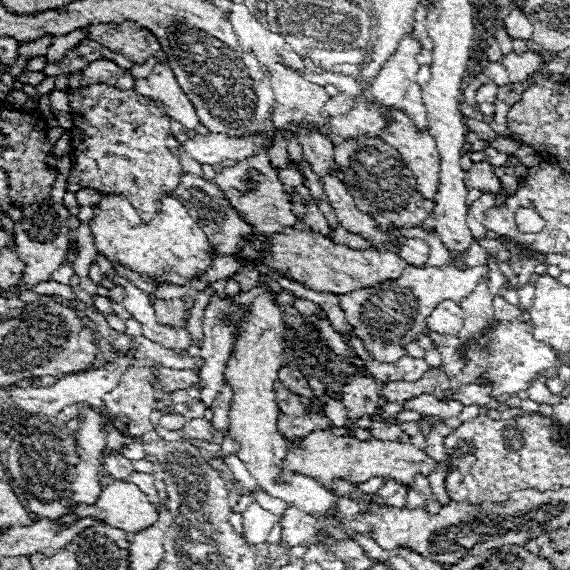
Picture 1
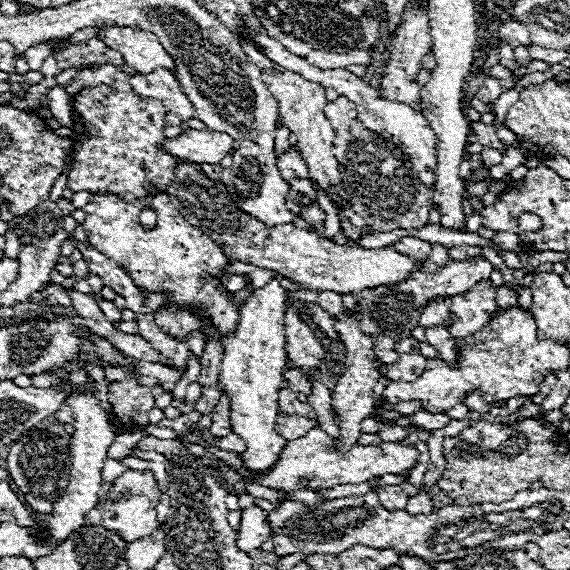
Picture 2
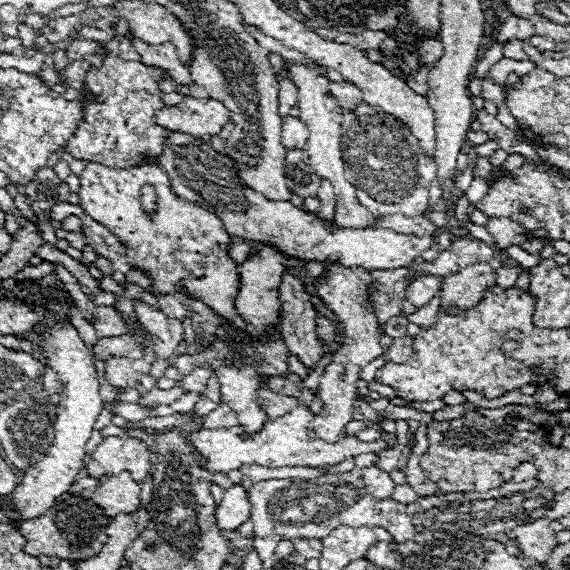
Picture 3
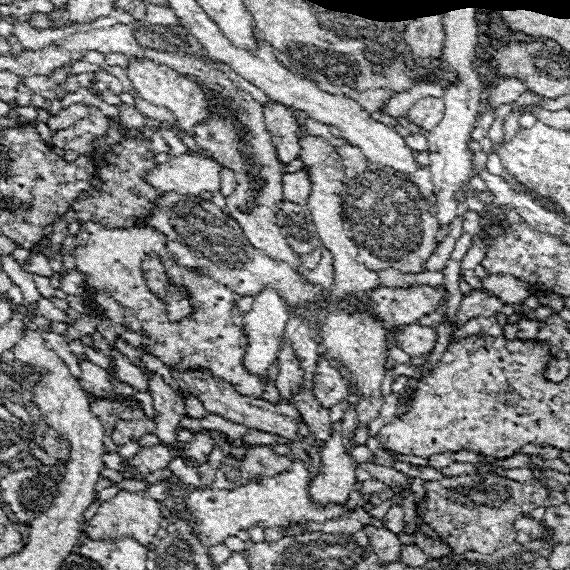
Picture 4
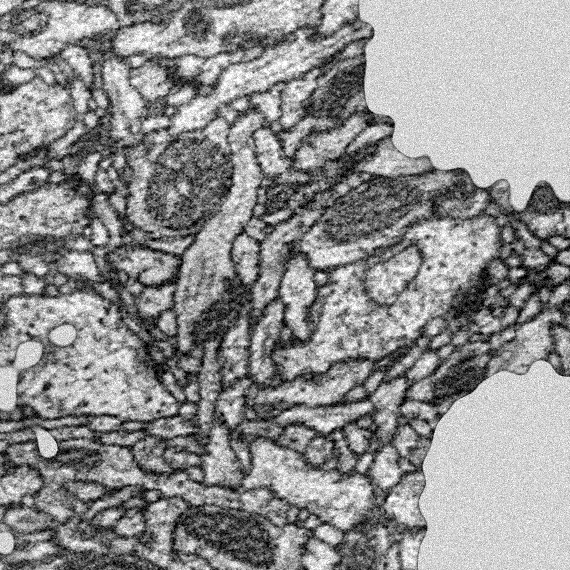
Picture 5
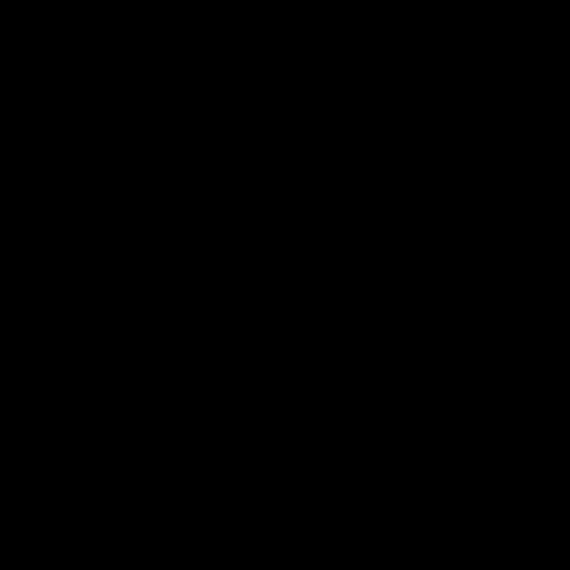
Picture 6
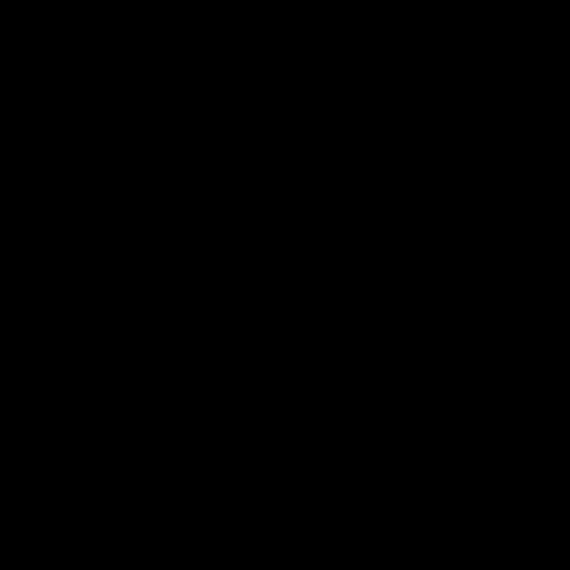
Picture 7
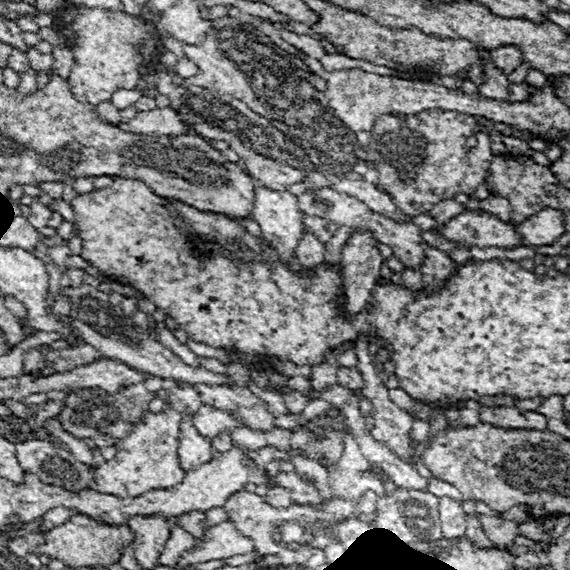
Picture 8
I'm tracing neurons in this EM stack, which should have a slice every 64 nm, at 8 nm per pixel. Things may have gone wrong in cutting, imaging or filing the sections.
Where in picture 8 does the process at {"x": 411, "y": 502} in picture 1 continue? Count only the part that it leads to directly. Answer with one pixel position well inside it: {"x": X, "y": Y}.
{"x": 452, "y": 517}

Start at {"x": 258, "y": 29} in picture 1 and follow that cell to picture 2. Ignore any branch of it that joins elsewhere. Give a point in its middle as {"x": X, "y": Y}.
{"x": 301, "y": 104}

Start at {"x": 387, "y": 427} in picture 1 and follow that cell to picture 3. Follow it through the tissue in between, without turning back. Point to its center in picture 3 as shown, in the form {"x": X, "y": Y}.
{"x": 395, "y": 413}

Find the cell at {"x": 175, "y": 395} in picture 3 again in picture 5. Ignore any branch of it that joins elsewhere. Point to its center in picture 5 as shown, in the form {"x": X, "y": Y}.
{"x": 409, "y": 447}

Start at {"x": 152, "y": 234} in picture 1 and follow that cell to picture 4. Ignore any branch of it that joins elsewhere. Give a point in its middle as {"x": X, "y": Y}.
{"x": 212, "y": 337}

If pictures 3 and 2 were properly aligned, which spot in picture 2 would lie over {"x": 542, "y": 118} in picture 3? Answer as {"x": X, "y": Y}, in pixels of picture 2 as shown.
{"x": 539, "y": 129}

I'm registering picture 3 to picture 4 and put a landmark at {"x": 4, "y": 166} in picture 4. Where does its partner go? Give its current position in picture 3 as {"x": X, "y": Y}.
{"x": 4, "y": 104}

